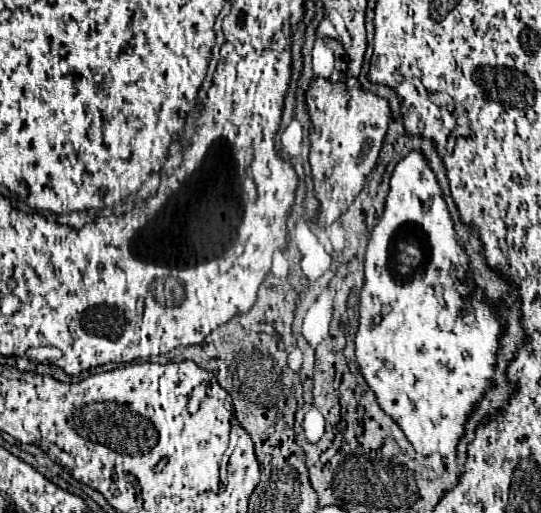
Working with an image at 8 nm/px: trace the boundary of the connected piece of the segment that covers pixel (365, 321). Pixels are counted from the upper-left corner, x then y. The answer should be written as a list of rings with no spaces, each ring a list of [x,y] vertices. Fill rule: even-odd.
[[[412,150],[398,162],[390,180],[384,214],[370,232],[364,266],[366,282],[360,294],[360,326],[356,332],[356,360],[360,370],[374,390],[380,408],[398,422],[420,456],[438,454],[452,458],[474,404],[484,398],[492,384],[490,376],[496,366],[502,320],[490,304],[480,300],[482,292],[466,282],[466,252],[456,240],[442,190],[422,152]],[[464,304],[470,304],[474,312],[470,322],[462,316]]]

